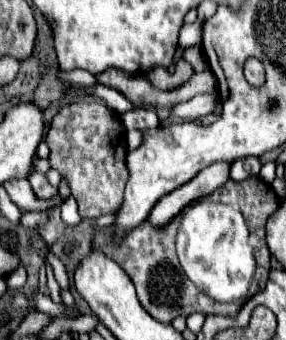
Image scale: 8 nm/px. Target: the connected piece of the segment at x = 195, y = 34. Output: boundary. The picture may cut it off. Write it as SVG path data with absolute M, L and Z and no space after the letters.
M195 20L193 24L185 24L179 34L179 46L189 48L193 44L199 44L201 42L201 28L203 28L201 20Z

